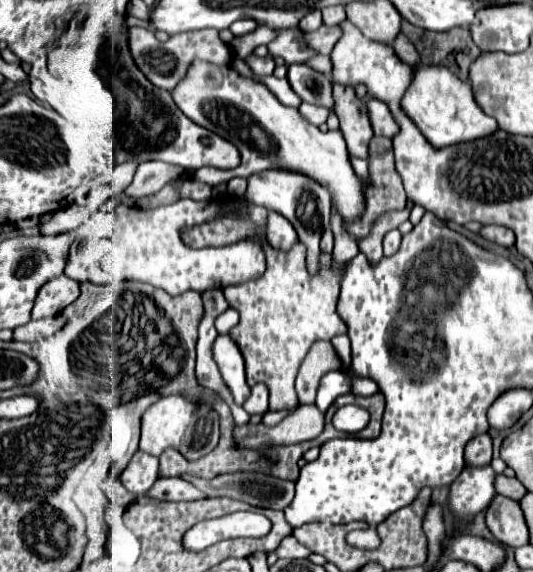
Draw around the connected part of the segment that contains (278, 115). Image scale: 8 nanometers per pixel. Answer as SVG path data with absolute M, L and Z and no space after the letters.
M203 61L191 65L191 73L175 87L173 99L191 121L215 131L239 149L241 165L227 171L227 181L233 177L251 177L267 169L285 169L327 187L345 225L365 213L365 183L351 167L341 129L321 133L303 121L297 109L281 105L261 83L241 77L233 67L207 65Z

